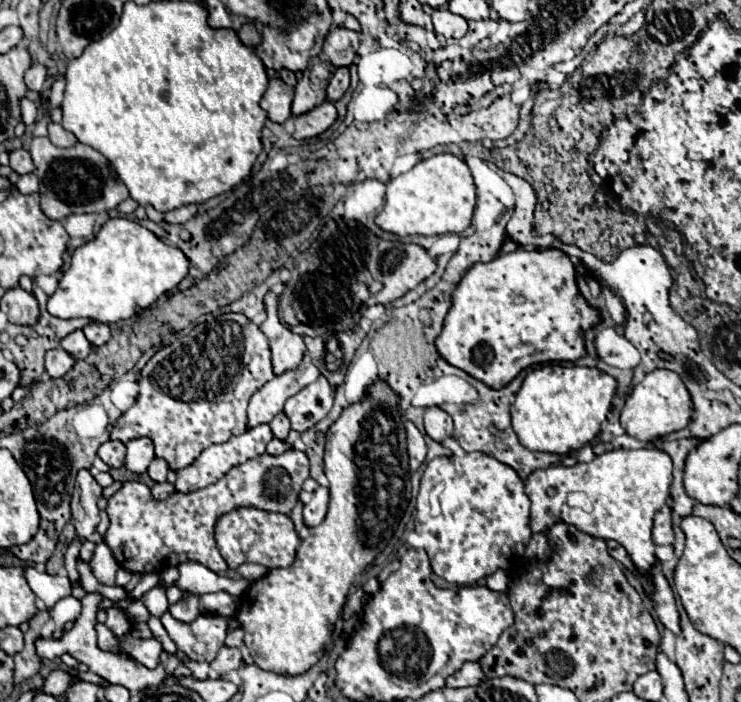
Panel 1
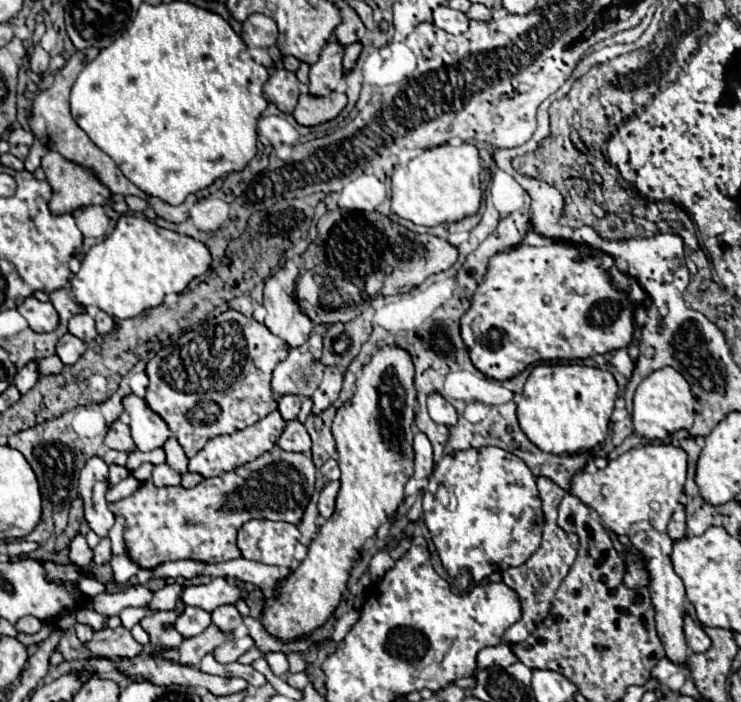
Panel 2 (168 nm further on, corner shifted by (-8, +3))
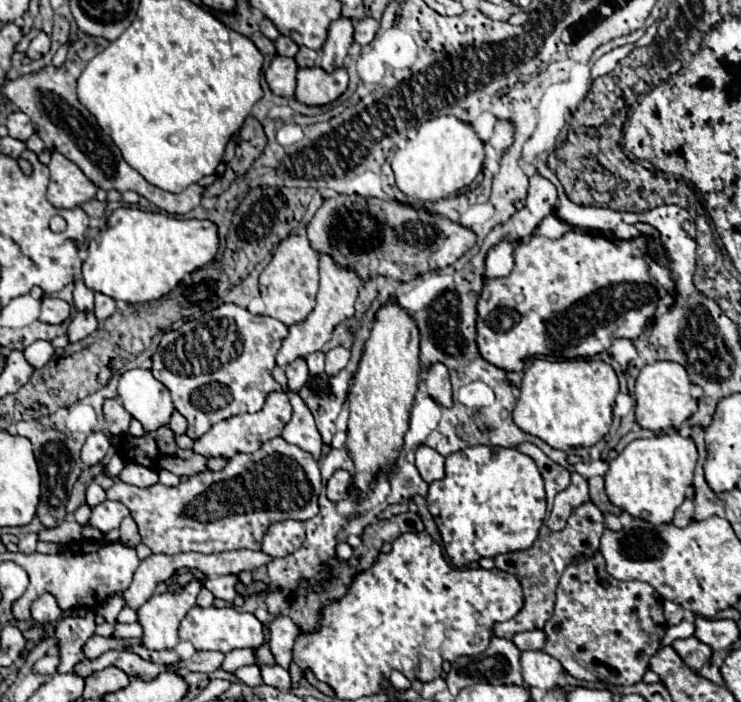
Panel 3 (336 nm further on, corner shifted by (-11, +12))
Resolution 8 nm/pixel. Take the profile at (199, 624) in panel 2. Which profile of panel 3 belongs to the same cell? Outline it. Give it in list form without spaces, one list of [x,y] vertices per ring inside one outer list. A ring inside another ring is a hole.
[[[193,606],[181,620],[179,638],[189,640],[195,650],[219,650],[231,652],[235,648],[257,648],[263,644],[263,626],[253,614],[239,614],[233,608],[201,608]]]

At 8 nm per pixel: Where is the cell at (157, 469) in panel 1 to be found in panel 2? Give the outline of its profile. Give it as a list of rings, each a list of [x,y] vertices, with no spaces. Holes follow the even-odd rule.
[[[170,437],[166,443],[164,443],[164,451],[166,451],[166,463],[178,471],[180,475],[188,473],[188,457],[184,453],[184,449],[180,447],[178,439],[176,437]]]

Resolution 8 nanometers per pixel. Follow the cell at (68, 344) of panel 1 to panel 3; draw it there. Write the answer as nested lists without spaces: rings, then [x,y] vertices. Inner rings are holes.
[[[75,282],[75,292],[73,292],[73,298],[75,298],[75,308],[79,312],[93,312],[93,290],[89,290],[83,282]]]

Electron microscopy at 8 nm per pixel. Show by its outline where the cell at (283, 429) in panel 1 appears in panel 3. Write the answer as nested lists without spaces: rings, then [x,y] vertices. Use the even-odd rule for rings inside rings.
[[[295,360],[293,364],[289,364],[289,366],[285,368],[285,372],[287,372],[287,390],[291,390],[291,392],[297,394],[299,388],[303,388],[303,384],[305,384],[307,378],[309,378],[305,360]]]

